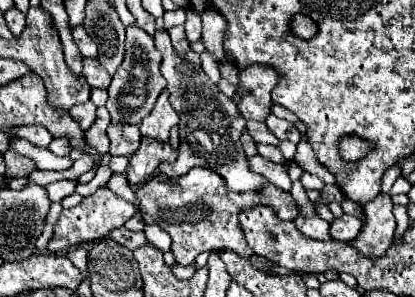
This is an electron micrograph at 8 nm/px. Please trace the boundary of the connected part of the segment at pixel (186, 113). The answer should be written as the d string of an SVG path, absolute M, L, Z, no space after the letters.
M166 31L154 33L154 45L162 53L162 75L168 81L168 93L170 103L180 115L180 147L178 157L174 163L160 163L160 171L172 179L186 175L192 167L206 167L212 171L218 171L222 175L226 187L234 193L244 191L260 191L264 185L268 185L268 179L260 173L254 173L248 165L248 157L242 149L240 135L246 131L246 119L238 111L236 103L228 99L224 93L218 91L218 87L206 77L202 69L194 69L182 55L178 55L170 43L170 37Z

